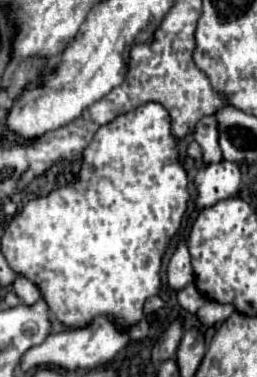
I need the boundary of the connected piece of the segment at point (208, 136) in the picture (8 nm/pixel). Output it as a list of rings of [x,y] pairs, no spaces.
[[[204,116],[194,128],[194,140],[204,150],[204,162],[220,162],[222,156],[218,156],[218,134],[216,134],[216,116]]]

